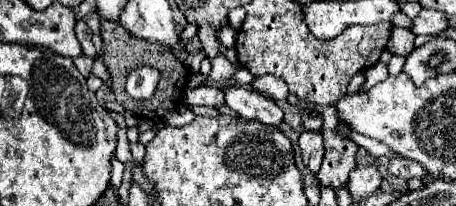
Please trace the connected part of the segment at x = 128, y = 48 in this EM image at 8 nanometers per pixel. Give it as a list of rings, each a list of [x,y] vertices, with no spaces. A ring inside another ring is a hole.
[[[103,19],[101,21],[101,39],[103,39],[103,61],[107,71],[111,73],[111,85],[113,85],[113,93],[119,105],[123,105],[127,111],[135,113],[139,119],[149,119],[149,121],[161,121],[163,115],[177,107],[177,103],[183,97],[183,89],[187,87],[187,79],[189,79],[189,71],[187,67],[175,57],[175,53],[171,51],[171,47],[161,45],[161,43],[153,43],[153,41],[145,41],[139,37],[133,37],[131,33],[127,33],[127,29],[121,27],[119,21],[109,21]],[[143,65],[151,65],[155,69],[159,69],[161,79],[157,83],[157,95],[153,95],[151,99],[133,99],[125,93],[125,79],[127,75]]]

